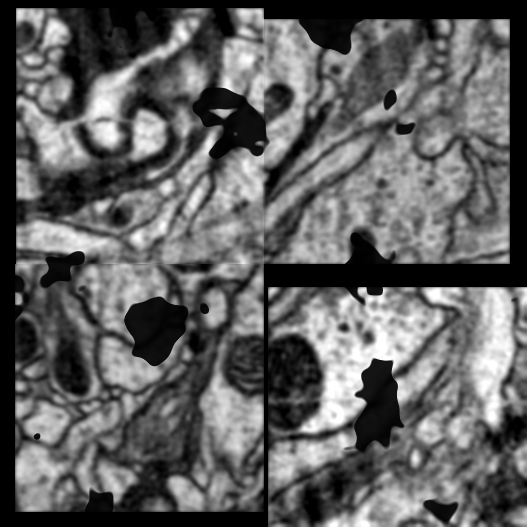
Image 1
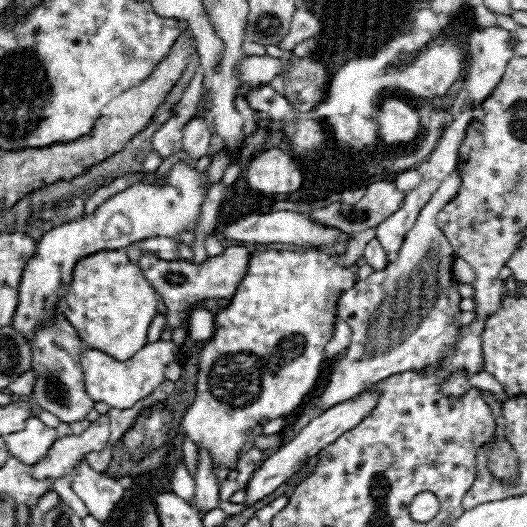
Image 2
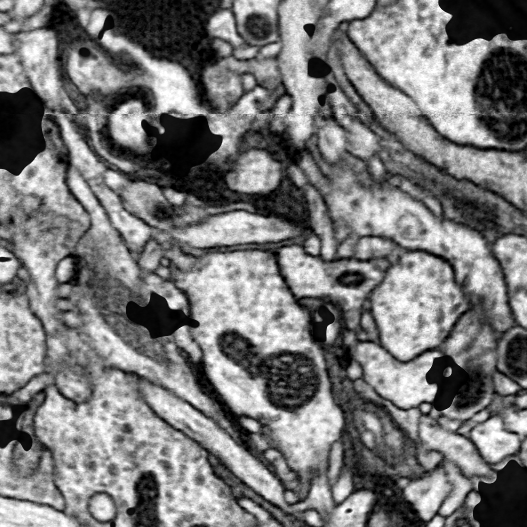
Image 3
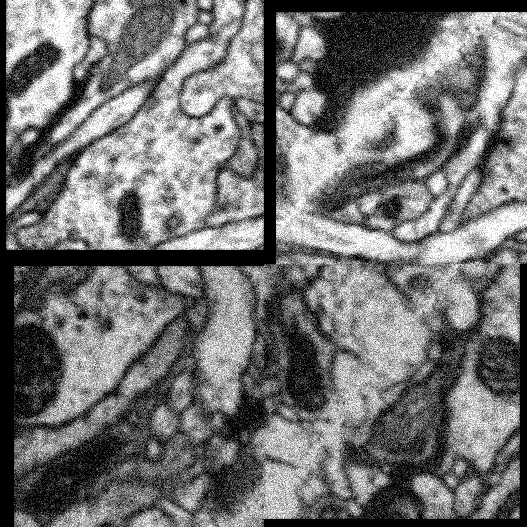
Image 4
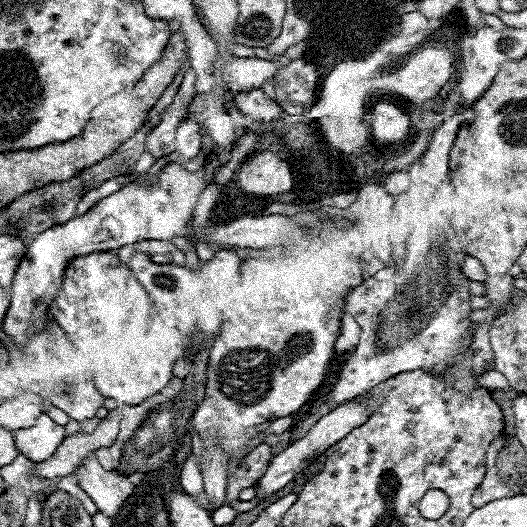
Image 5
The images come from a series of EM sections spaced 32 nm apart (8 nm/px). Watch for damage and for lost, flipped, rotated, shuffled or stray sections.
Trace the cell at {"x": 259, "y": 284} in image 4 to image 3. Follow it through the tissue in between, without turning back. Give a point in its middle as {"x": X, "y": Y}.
{"x": 254, "y": 8}

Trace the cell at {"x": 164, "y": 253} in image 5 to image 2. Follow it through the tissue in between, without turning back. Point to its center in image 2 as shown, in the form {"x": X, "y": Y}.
{"x": 167, "y": 249}

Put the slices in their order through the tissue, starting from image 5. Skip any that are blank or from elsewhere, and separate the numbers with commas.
5, 2, 3, 1, 4

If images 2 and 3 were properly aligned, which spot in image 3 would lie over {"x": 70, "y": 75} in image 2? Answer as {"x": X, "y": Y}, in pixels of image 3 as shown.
{"x": 456, "y": 75}

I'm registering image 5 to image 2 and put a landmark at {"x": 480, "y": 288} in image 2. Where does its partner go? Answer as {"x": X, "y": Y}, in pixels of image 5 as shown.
{"x": 489, "y": 285}

